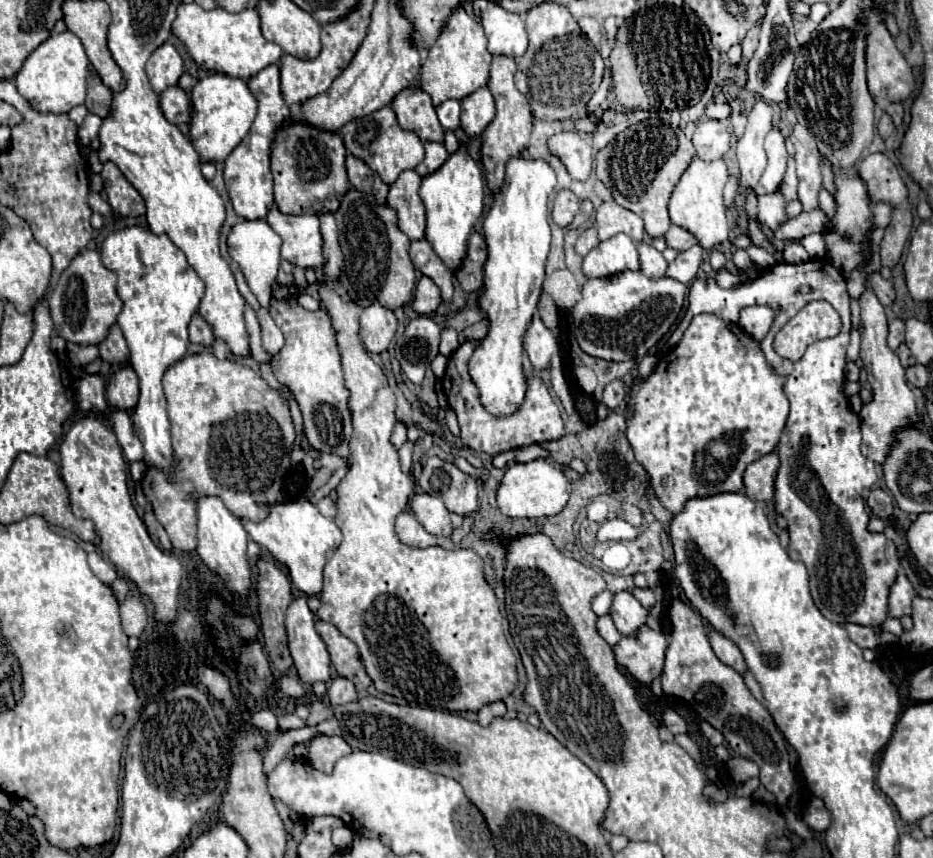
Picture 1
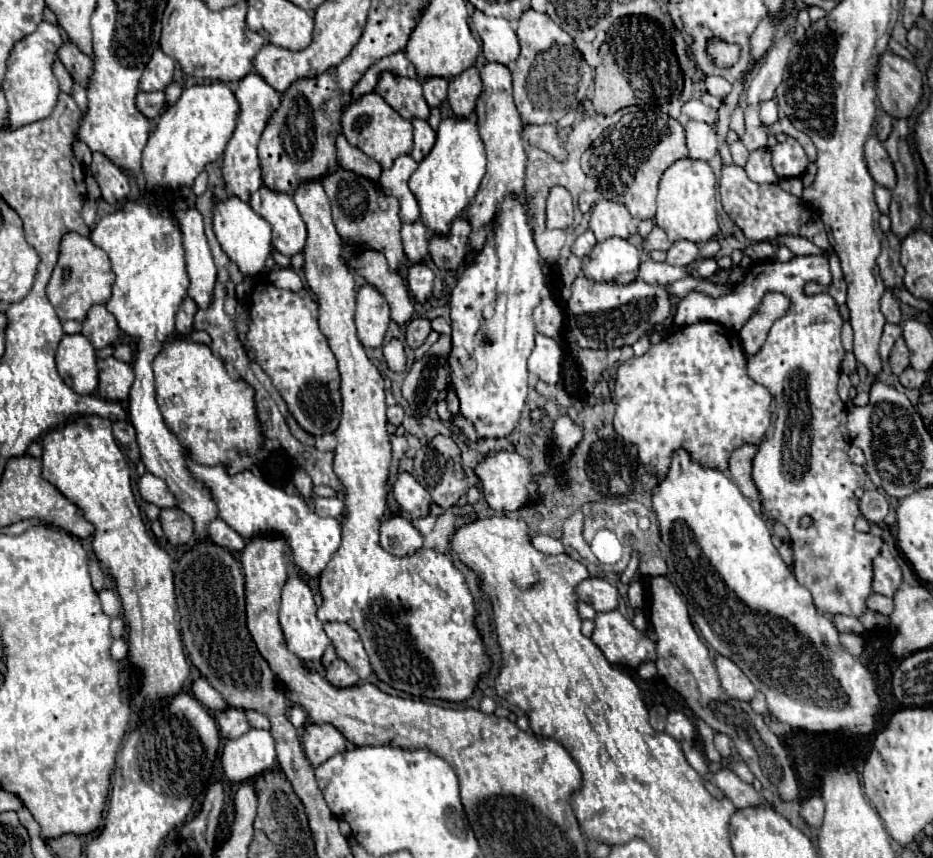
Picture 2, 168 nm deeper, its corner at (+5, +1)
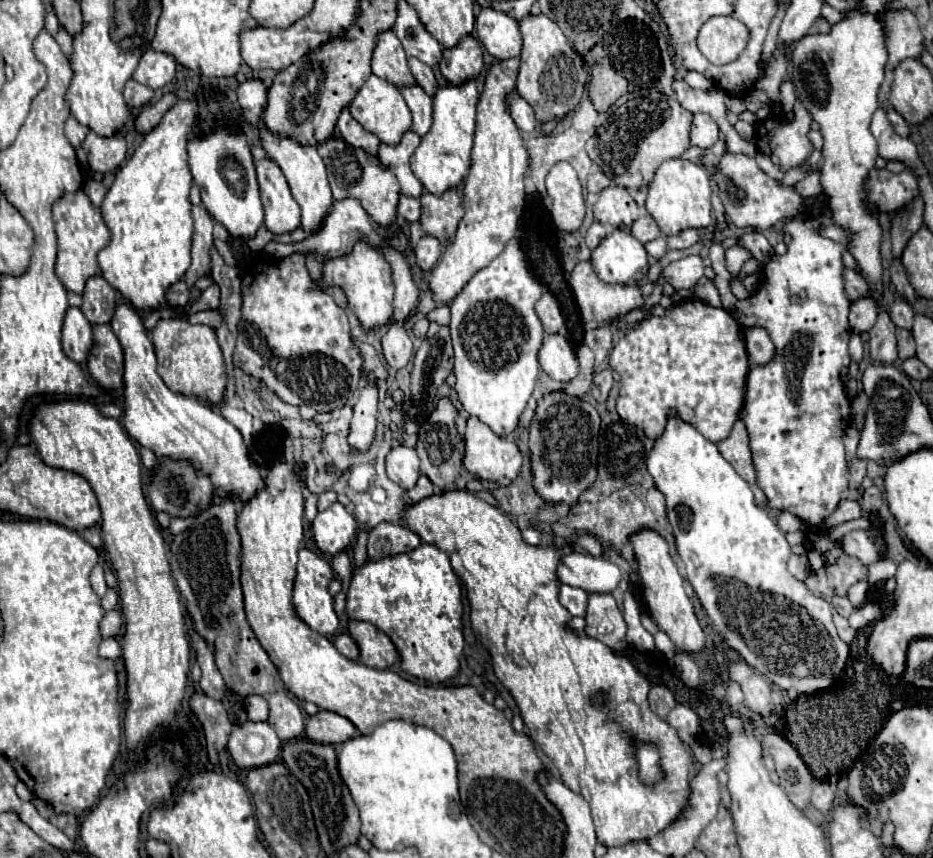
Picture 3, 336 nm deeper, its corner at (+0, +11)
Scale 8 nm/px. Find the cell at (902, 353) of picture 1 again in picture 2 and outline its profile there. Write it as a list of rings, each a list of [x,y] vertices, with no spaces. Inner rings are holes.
[[[898,338],[898,340],[896,340],[888,362],[890,362],[890,368],[892,368],[894,374],[900,374],[904,368],[910,366],[910,362],[908,362],[908,348],[906,348],[906,344],[904,344],[904,338]]]

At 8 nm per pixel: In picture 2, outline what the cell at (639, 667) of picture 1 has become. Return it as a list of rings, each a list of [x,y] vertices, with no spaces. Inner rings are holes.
[[[618,610],[600,612],[594,624],[592,642],[604,652],[610,664],[638,668],[644,662],[656,660],[656,642],[646,632],[634,628]]]

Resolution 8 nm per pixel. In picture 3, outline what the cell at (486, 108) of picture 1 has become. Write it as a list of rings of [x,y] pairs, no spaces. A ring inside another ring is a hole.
[[[467,34],[463,40],[459,40],[457,46],[445,48],[439,70],[451,84],[463,84],[465,80],[477,78],[483,70],[483,56],[477,38]]]

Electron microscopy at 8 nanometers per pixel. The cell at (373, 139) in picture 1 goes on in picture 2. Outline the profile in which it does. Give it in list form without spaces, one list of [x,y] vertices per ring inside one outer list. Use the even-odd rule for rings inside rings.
[[[372,92],[366,94],[362,98],[358,98],[356,102],[348,104],[342,110],[342,134],[346,136],[346,140],[352,146],[358,146],[358,150],[362,150],[366,156],[374,158],[384,170],[388,170],[394,160],[402,154],[410,154],[412,150],[412,122],[404,120],[398,112],[394,112],[380,94]]]

